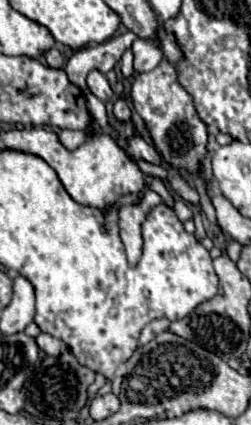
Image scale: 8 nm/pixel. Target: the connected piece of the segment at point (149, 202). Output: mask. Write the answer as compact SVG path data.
M146 190L142 194L142 202L124 205L119 209L120 236L122 236L124 246L126 246L128 264L132 264L132 266L136 266L140 256L142 256L142 224L148 218L148 212L160 202L162 200L156 192Z

